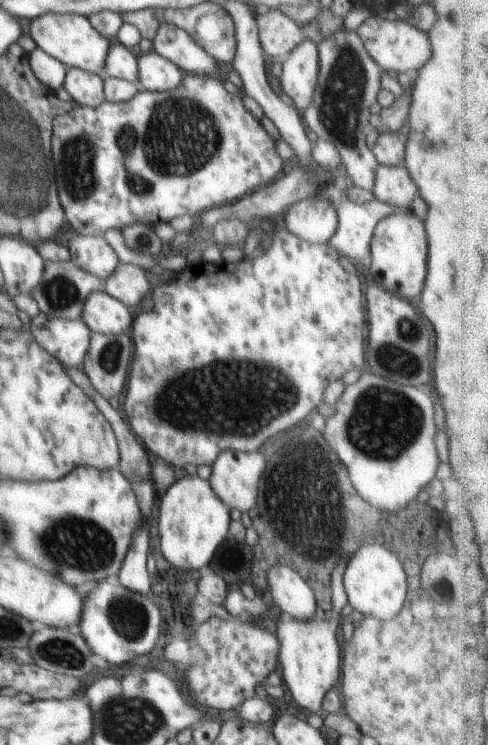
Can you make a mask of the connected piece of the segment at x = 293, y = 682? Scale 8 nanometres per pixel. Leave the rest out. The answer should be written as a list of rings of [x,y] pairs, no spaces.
[[[282,613],[277,622],[277,639],[279,642],[279,673],[284,679],[292,698],[301,708],[315,713],[322,708],[324,694],[340,678],[340,646],[336,638],[337,621],[320,620],[312,616],[310,620],[296,620]]]

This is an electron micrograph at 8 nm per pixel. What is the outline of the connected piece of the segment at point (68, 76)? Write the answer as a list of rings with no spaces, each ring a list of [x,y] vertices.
[[[67,67],[63,87],[66,89],[68,94],[72,96],[72,102],[74,104],[96,108],[105,101],[103,79],[103,75],[88,72],[76,67]]]

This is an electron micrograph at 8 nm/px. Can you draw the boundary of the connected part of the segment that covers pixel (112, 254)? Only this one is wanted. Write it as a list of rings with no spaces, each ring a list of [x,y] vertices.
[[[78,234],[68,242],[66,248],[72,256],[70,261],[104,282],[120,262],[116,251],[103,236]]]

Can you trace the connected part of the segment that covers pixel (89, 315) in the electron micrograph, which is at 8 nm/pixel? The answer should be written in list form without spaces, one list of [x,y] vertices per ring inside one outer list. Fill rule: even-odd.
[[[105,290],[88,294],[81,319],[91,332],[108,336],[129,332],[134,320],[128,307]]]

